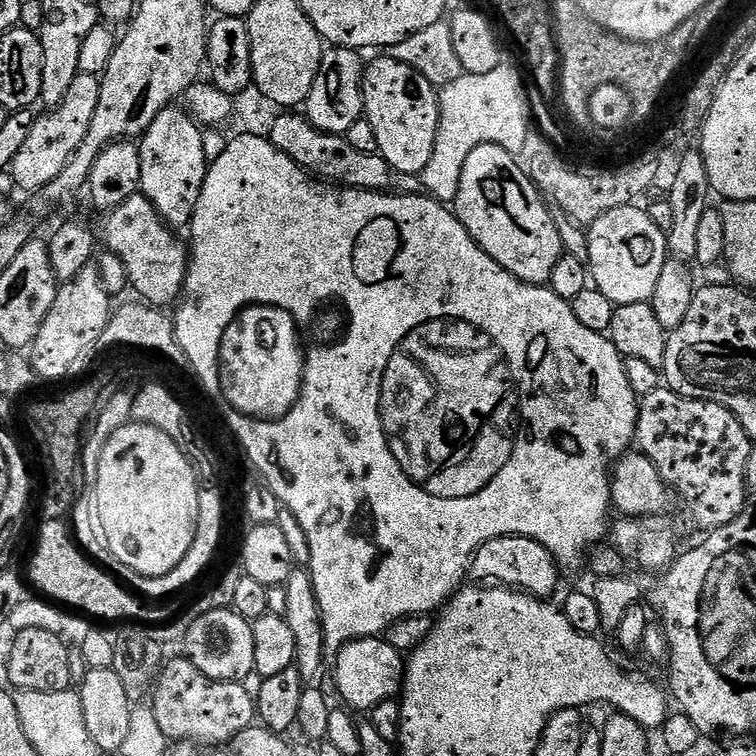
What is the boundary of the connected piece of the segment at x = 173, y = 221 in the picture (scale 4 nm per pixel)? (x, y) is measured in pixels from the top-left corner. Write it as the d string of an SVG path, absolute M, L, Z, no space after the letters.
M183 107L164 108L154 122L139 137L142 178L139 195L146 197L158 210L164 223L173 230L187 229L202 194L210 163L206 151L206 136L201 125Z

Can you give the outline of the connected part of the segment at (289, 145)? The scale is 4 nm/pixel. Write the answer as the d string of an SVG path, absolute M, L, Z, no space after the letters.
M292 110L281 111L280 117L266 139L275 148L282 150L282 154L286 154L305 172L341 188L361 188L367 192L383 192L389 187L388 183L394 179L391 166L379 152L362 154L362 150L354 150L354 146L350 146L347 135L335 136L318 130L308 121L307 116Z

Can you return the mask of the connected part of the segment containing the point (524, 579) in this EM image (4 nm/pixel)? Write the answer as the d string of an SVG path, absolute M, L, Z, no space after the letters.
M499 536L488 540L476 551L470 569L476 582L495 582L497 585L527 592L529 596L552 598L560 584L560 572L555 558L538 542L528 536Z

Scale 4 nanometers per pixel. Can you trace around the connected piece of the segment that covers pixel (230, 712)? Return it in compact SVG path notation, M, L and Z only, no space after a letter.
M186 658L169 659L163 665L150 693L150 707L162 734L172 742L195 742L197 745L231 741L238 733L253 727L257 719L256 701L243 683L234 680L211 680Z

